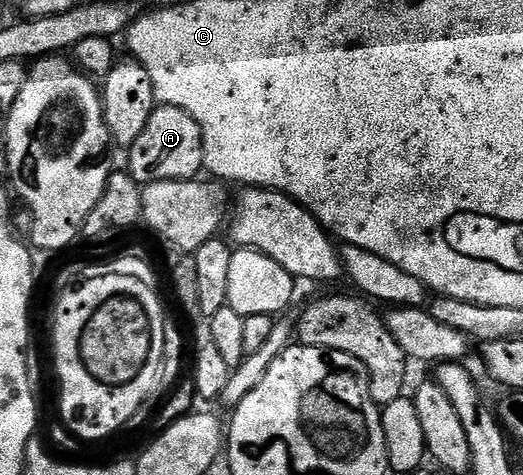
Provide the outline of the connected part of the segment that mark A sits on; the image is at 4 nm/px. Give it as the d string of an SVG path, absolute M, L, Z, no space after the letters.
M155 105L152 116L148 116L148 124L144 124L144 132L136 136L136 140L128 148L128 154L128 172L139 184L164 180L189 182L197 179L204 170L200 124L196 124L196 120L192 120L192 116L188 116L188 112L180 108Z

